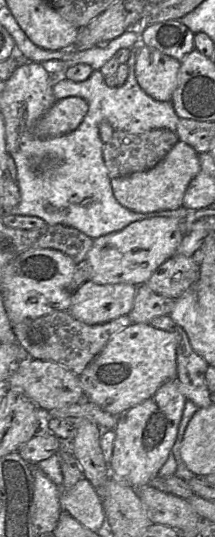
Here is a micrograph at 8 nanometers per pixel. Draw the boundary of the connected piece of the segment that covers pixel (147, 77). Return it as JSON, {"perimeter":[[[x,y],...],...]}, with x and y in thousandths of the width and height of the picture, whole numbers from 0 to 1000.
{"perimeter":[[[660,82],[633,101],[633,147],[712,184],[795,188],[828,158],[837,121],[833,112]]]}

